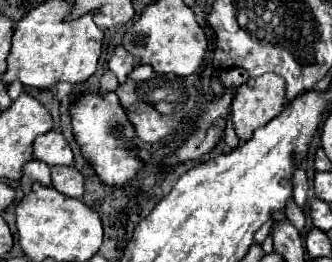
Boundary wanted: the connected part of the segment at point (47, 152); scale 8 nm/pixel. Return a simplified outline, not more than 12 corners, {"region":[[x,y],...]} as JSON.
{"region":[[54,130],[32,144],[34,158],[48,166],[70,166],[70,144]]}

